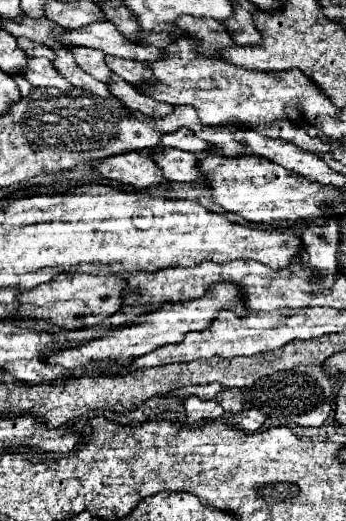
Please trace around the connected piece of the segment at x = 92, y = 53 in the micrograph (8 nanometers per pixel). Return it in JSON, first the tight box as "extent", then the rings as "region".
{"extent":[71,47,113,81],"region":[[[73,47],[71,49],[73,59],[77,61],[77,65],[81,65],[81,69],[85,69],[85,73],[93,75],[99,81],[107,81],[113,73],[111,69],[105,65],[105,53],[99,49],[89,49],[89,47]]]}

